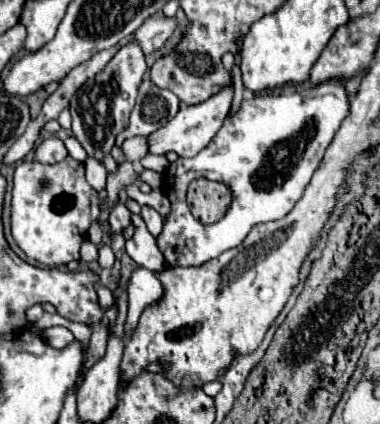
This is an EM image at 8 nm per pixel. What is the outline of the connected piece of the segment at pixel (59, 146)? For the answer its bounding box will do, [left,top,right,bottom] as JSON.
[36,138,68,164]

